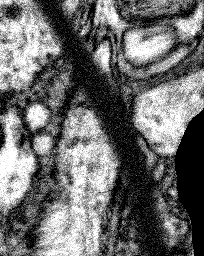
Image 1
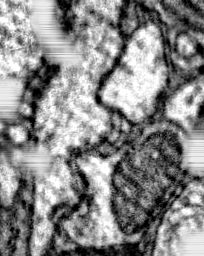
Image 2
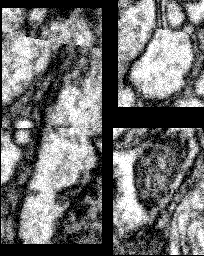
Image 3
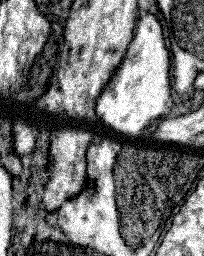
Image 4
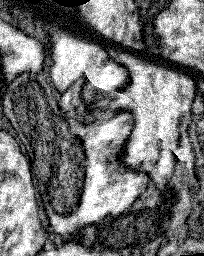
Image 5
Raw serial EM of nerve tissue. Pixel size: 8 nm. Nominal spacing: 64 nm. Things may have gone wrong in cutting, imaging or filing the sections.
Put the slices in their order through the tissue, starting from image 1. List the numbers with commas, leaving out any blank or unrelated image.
1, 3, 2, 5, 4

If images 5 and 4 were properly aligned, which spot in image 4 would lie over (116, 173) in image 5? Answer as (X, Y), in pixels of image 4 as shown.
(90, 203)

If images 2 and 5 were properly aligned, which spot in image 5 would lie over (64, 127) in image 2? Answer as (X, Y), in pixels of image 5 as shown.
(164, 117)

